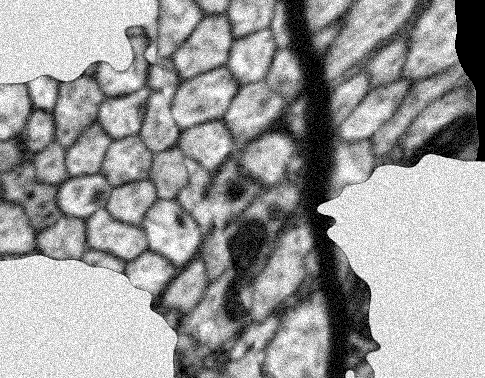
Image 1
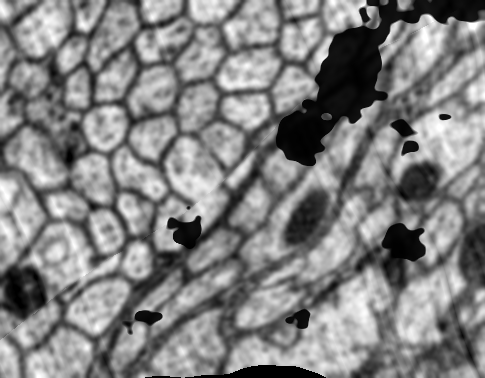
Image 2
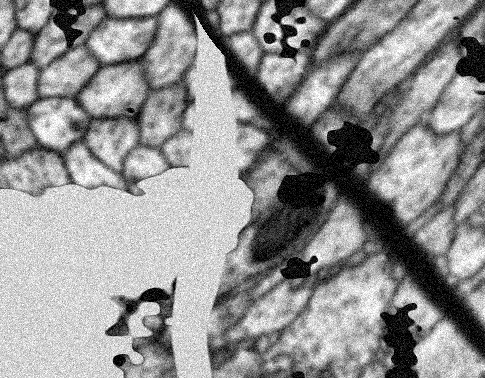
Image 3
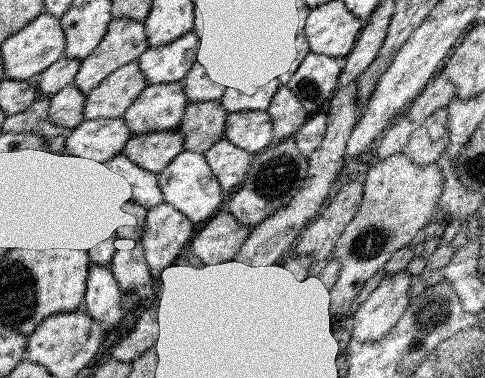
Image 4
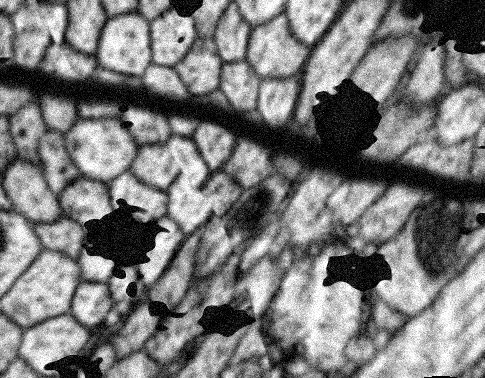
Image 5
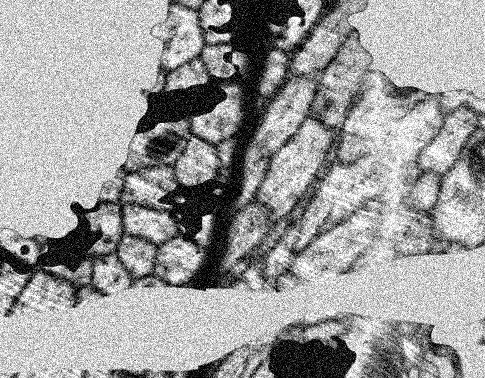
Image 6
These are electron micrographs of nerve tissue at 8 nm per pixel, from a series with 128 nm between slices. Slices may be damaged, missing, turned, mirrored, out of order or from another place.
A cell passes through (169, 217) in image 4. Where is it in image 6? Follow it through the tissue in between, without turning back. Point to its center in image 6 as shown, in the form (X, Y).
(177, 260)

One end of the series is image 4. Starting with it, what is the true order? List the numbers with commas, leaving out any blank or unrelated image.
4, 2, 1, 3, 5, 6

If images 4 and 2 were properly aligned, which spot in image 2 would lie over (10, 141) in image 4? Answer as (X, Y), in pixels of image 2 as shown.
(34, 127)

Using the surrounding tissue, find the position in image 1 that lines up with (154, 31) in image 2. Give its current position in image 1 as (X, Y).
(123, 100)

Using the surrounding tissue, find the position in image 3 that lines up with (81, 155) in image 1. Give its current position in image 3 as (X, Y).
(63, 75)

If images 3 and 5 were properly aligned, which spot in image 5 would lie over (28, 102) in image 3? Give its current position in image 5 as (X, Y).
(72, 120)

